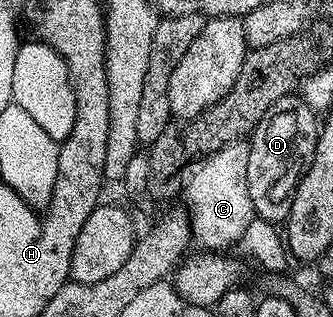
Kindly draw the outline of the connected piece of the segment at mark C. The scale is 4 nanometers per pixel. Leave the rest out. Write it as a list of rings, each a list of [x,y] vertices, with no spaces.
[[[231,143],[215,151],[192,172],[186,184],[186,196],[192,202],[191,242],[208,253],[220,253],[223,247],[239,244],[254,218],[250,189],[246,185],[248,143]]]

